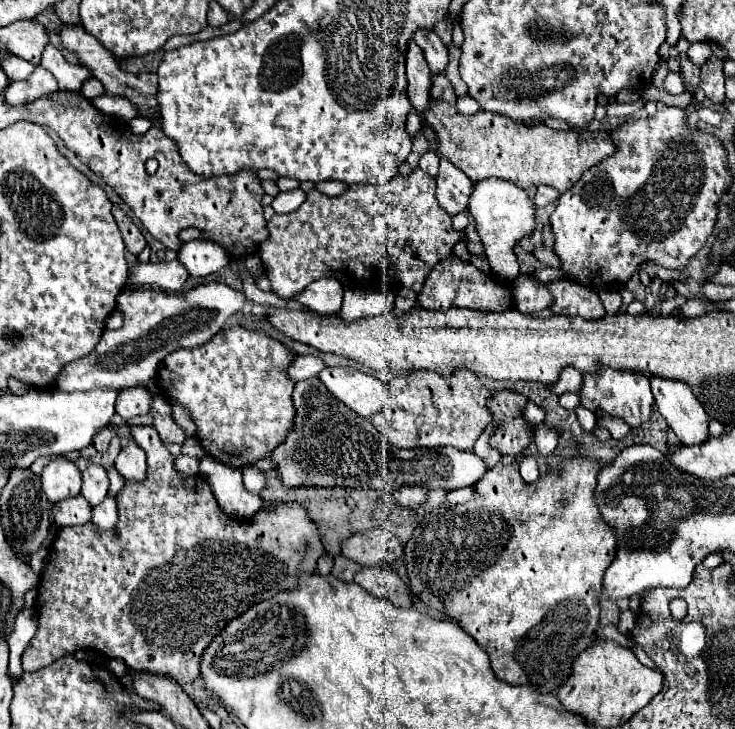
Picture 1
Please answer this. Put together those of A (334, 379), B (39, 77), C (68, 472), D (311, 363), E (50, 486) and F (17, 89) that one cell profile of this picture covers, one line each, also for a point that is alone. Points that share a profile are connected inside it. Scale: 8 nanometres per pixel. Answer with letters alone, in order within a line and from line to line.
A
B F
C E
D

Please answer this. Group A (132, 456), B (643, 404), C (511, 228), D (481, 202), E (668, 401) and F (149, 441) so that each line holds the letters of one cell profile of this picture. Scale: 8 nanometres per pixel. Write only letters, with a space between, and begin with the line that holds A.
A
B
C D
E
F

